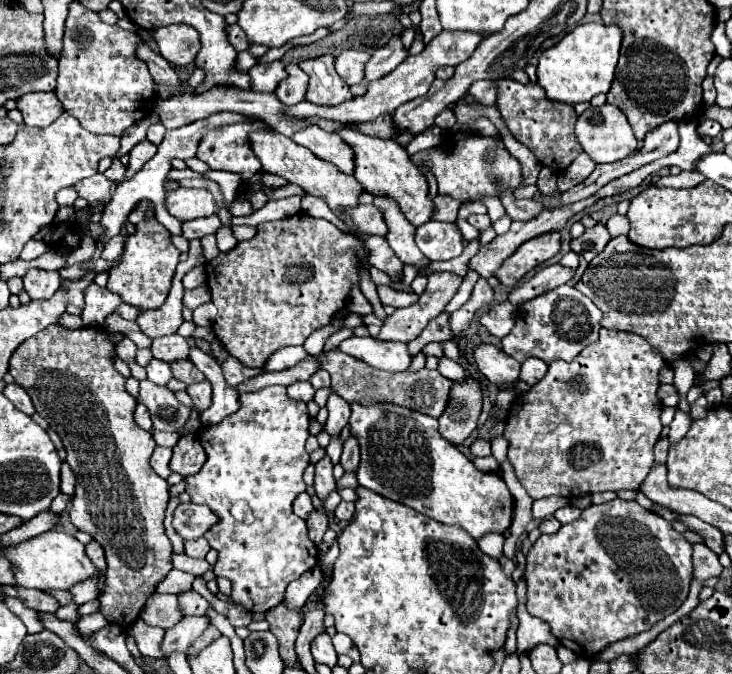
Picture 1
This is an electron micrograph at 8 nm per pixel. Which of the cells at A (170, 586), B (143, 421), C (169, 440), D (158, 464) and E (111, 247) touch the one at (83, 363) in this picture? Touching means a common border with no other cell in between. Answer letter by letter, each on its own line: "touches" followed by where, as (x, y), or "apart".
A: touches (162, 579)
B: touches (137, 422)
C: touches (154, 439)
D: touches (153, 468)
E: apart

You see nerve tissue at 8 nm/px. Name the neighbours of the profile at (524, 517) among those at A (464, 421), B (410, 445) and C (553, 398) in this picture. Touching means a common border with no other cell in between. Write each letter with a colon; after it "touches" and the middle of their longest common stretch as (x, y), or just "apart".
A: apart
B: touches (509, 491)
C: touches (518, 479)

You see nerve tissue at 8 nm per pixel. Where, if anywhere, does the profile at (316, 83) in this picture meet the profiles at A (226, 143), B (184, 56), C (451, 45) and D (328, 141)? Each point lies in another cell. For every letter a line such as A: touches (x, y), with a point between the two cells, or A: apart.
A: apart
B: apart
C: touches (326, 105)
D: apart

